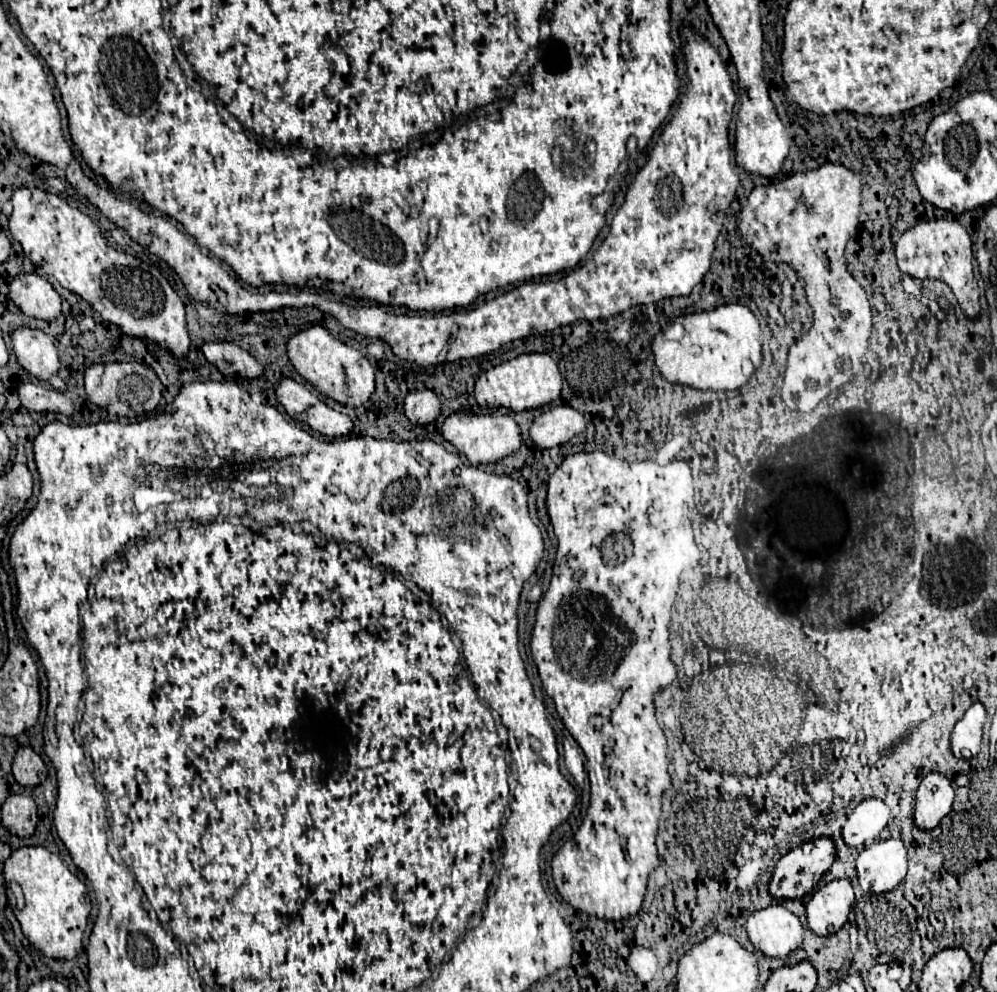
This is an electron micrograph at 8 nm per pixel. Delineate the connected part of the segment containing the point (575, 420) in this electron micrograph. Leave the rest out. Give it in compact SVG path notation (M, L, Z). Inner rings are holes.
M558 405L534 417L534 423L530 427L530 437L538 447L550 449L564 445L574 435L582 433L584 427L586 421L578 411L574 411L568 405Z

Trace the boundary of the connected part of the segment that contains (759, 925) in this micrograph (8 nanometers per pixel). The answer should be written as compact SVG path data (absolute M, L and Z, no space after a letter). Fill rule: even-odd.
M782 905L754 911L746 921L746 933L754 949L766 957L784 959L802 943L800 919Z

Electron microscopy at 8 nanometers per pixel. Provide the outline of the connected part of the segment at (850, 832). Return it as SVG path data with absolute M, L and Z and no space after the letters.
M864 799L852 809L846 825L842 827L842 839L848 847L862 847L874 841L886 827L890 817L888 807L880 799Z

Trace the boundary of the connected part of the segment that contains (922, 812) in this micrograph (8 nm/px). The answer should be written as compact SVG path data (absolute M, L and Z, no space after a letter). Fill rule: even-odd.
M930 773L922 779L916 793L914 821L922 831L938 827L940 819L950 813L954 801L954 789L950 781L940 773Z

